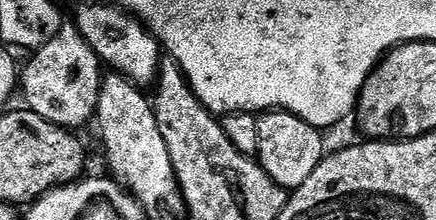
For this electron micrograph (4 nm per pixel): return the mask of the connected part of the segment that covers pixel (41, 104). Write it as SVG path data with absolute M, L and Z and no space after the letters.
M63 28L52 43L37 50L27 61L30 62L26 69L24 65L20 73L20 93L26 96L25 104L33 113L71 131L95 120L104 69L77 28Z

